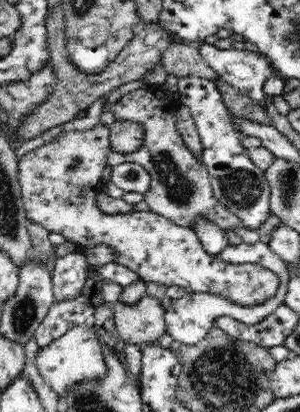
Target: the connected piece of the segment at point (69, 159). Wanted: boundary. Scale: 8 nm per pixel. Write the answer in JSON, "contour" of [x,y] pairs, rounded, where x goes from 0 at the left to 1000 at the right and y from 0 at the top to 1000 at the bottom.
{"contour":[[[327,299],[300,316],[233,316],[207,320],[187,340],[113,359],[60,386],[60,434],[87,527],[137,544],[163,563],[193,563],[227,585],[253,590],[260,612],[287,612],[310,597],[353,595],[380,609],[380,636],[423,646],[460,663],[467,677],[557,697],[597,694],[623,711],[720,714],[800,743],[873,738],[930,697],[930,672],[903,655],[860,638],[807,638],[777,643],[743,633],[730,619],[693,617],[647,558],[593,549],[573,536],[507,512],[447,512],[440,517],[367,522],[347,519],[323,502],[323,471],[347,459],[340,420],[357,398],[357,374],[370,369],[363,342],[367,308]]]}

